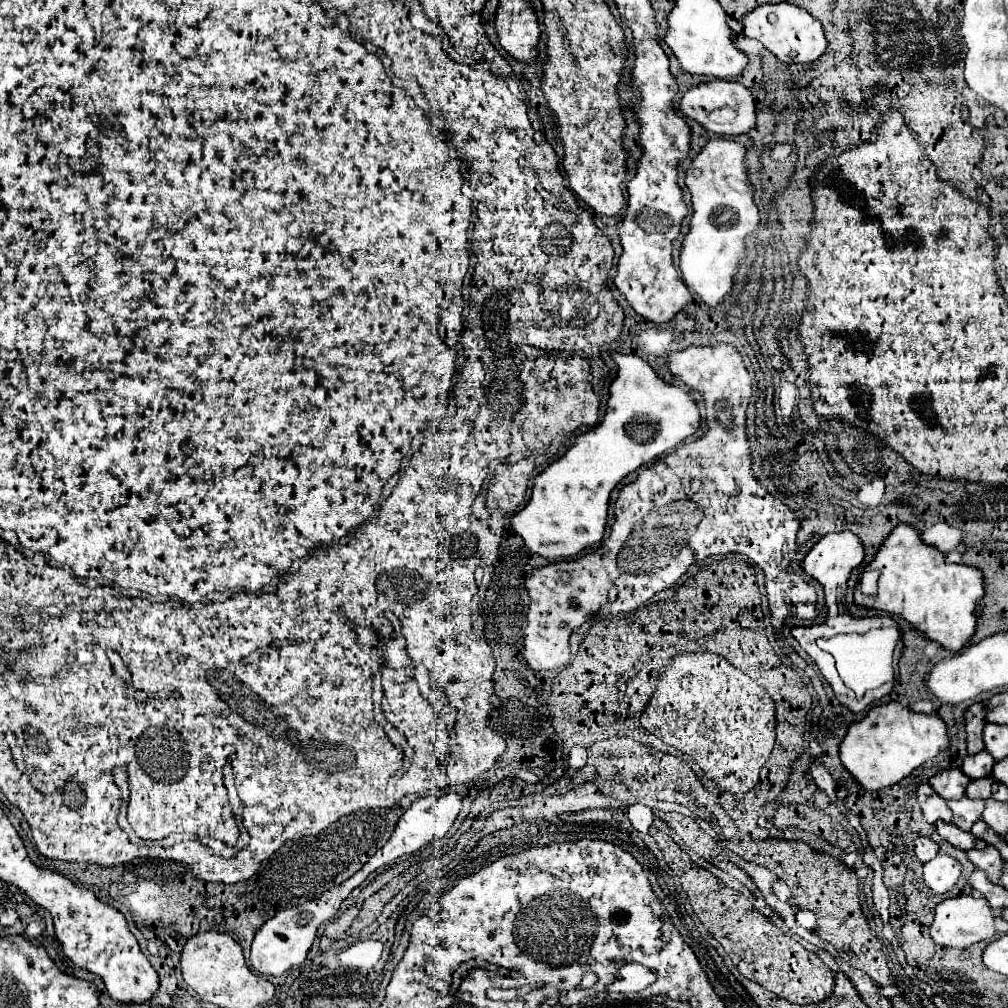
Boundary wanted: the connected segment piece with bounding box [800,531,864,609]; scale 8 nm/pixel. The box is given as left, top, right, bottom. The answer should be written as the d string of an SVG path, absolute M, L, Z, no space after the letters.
M842 531L842 533L828 533L824 535L810 551L808 555L802 559L800 567L806 575L810 575L812 579L816 579L826 593L826 609L842 609L844 603L844 591L846 591L846 581L850 577L850 571L854 567L858 567L864 561L864 547L860 543L860 539L850 533L850 531Z

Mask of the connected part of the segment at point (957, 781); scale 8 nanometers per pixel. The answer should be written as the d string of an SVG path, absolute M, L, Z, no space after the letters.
M946 769L930 777L928 783L942 799L948 801L948 799L962 799L970 779L960 769Z

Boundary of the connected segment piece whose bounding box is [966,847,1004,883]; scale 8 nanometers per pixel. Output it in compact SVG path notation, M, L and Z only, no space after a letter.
M986 847L982 851L970 849L970 851L966 851L966 855L974 863L976 869L982 869L986 873L988 881L992 881L992 883L998 881L998 877L1002 875L1004 861L1002 861L1002 857L998 857L998 851L996 849L990 849L990 847Z

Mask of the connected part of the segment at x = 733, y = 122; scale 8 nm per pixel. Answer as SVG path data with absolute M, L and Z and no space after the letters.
M708 81L708 83L700 83L696 87L692 87L690 91L684 93L684 97L680 99L678 109L692 121L700 123L706 131L716 133L716 135L742 135L748 133L754 127L756 121L756 113L754 113L754 99L750 89L746 89L740 83L734 81Z

